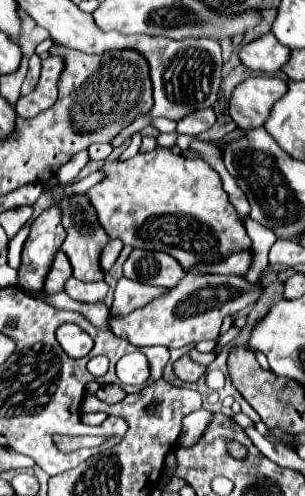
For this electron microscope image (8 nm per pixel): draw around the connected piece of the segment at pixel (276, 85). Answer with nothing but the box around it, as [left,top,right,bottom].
[229,76,287,128]

